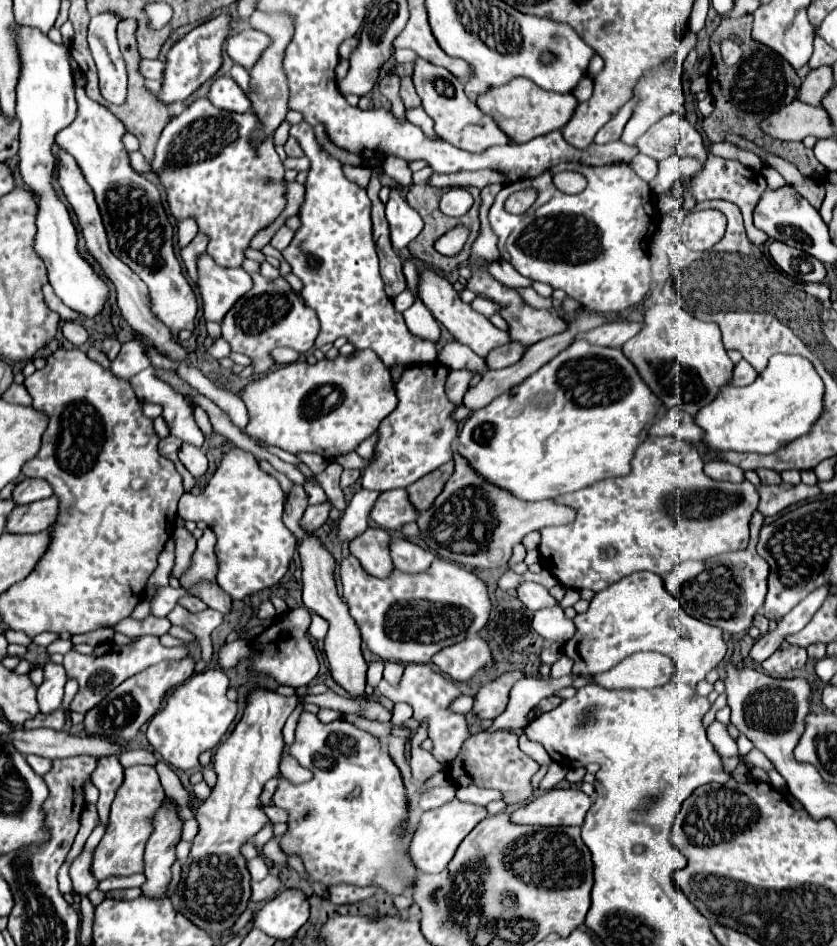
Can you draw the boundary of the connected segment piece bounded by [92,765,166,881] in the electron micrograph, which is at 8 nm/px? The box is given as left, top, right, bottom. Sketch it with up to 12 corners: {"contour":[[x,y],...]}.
{"contour":[[150,765],[124,771],[94,851],[96,879],[144,873],[150,815],[166,797]]}

